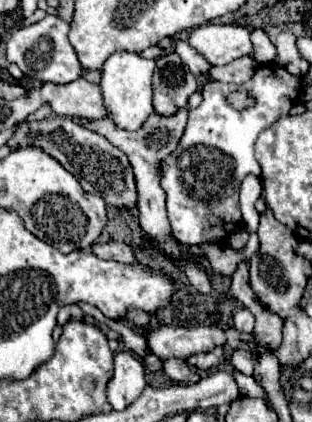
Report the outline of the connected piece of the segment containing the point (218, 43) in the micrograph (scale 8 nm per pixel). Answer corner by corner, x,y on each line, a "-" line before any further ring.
204,24
190,32
188,42
202,52
212,66
224,66
236,58
254,58
254,44
242,26
234,24

